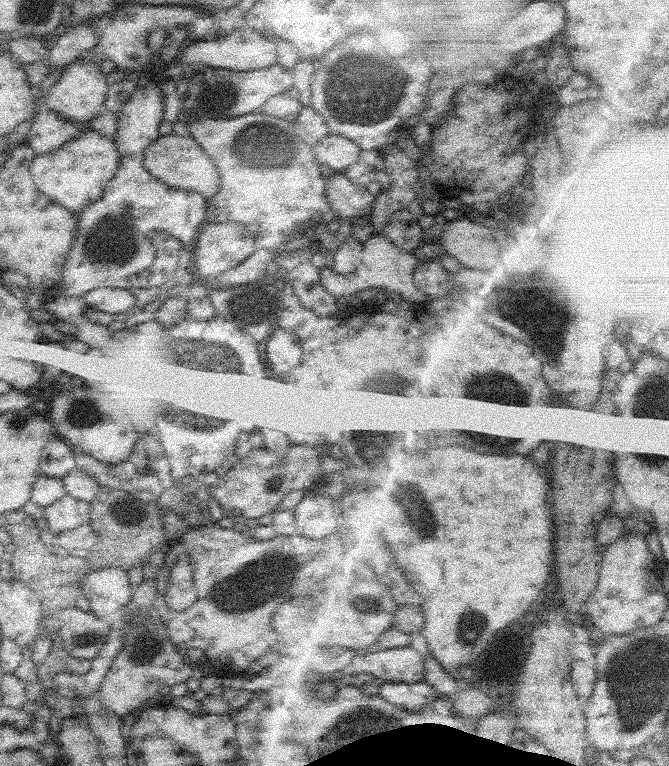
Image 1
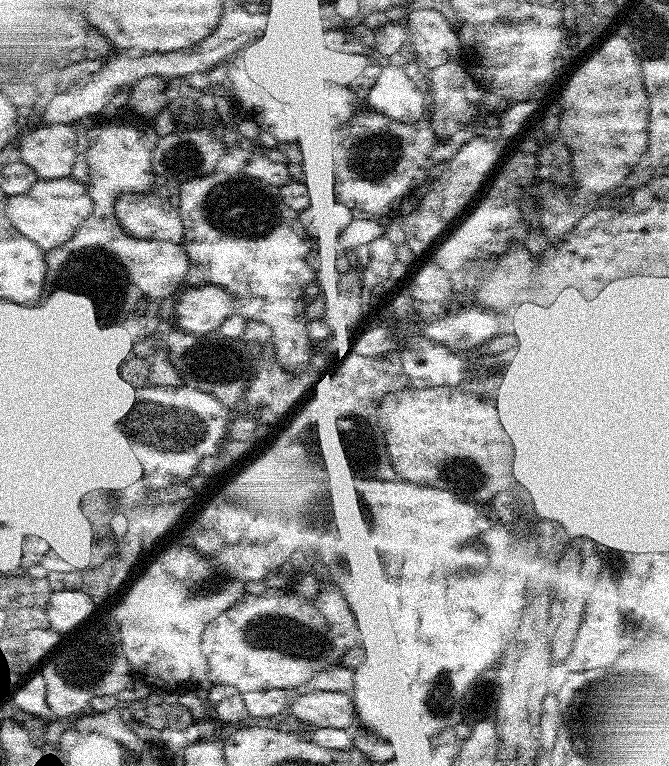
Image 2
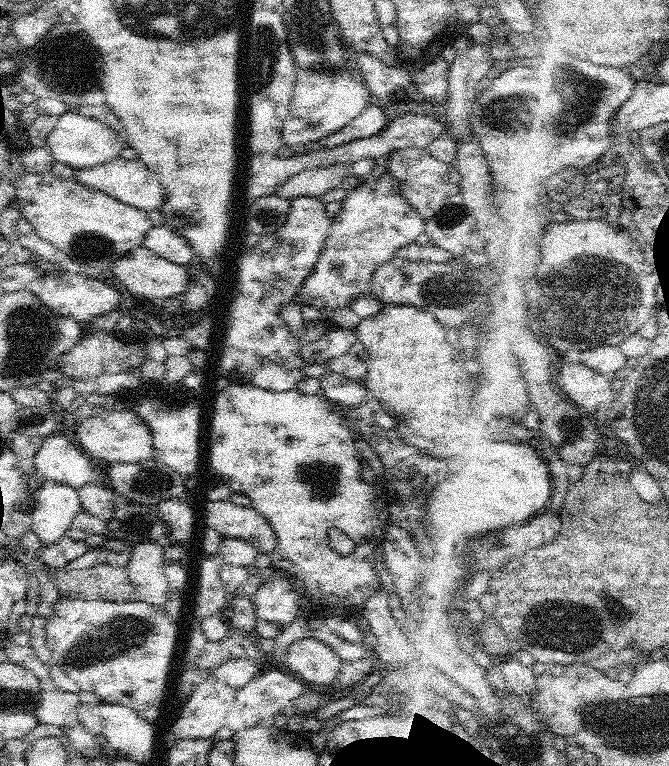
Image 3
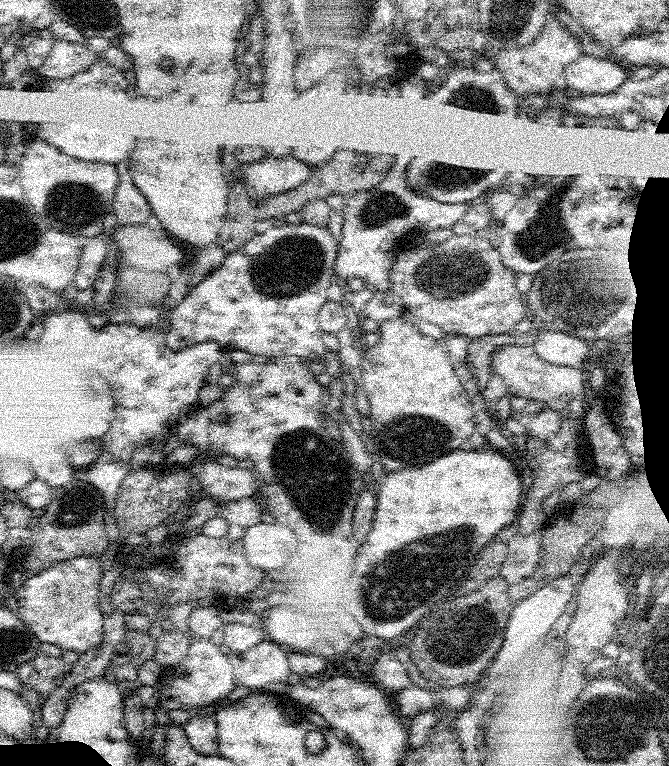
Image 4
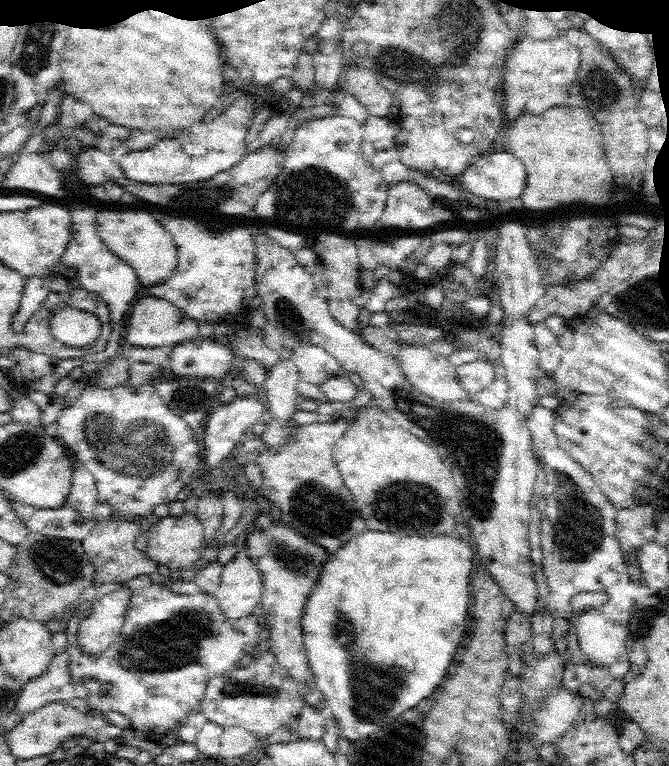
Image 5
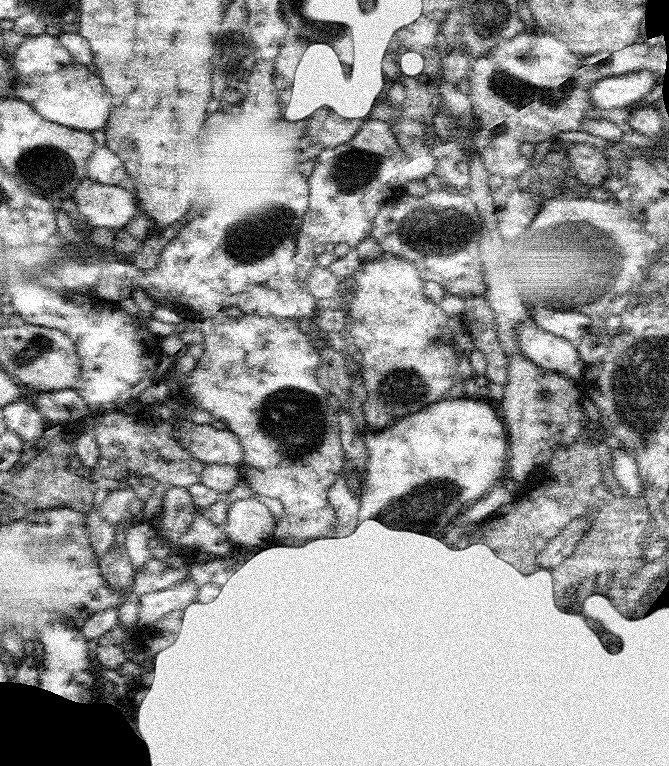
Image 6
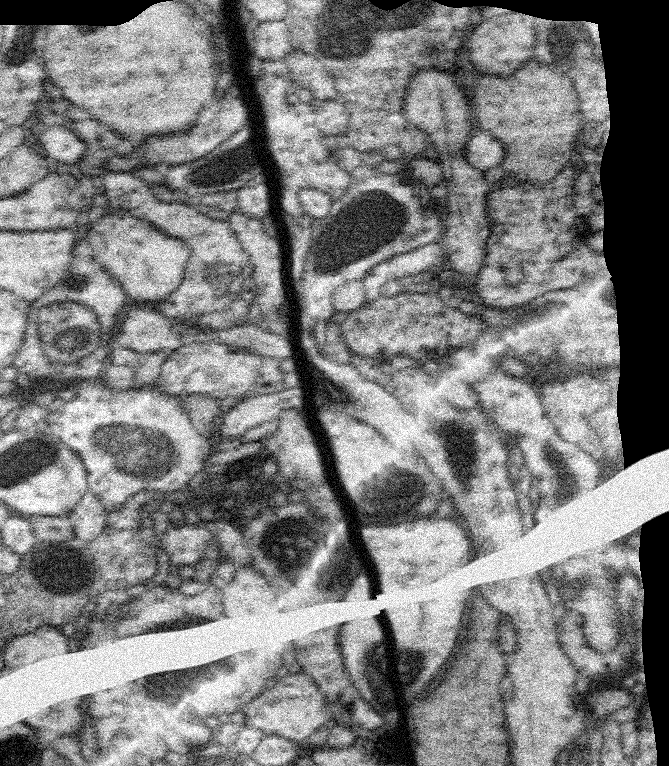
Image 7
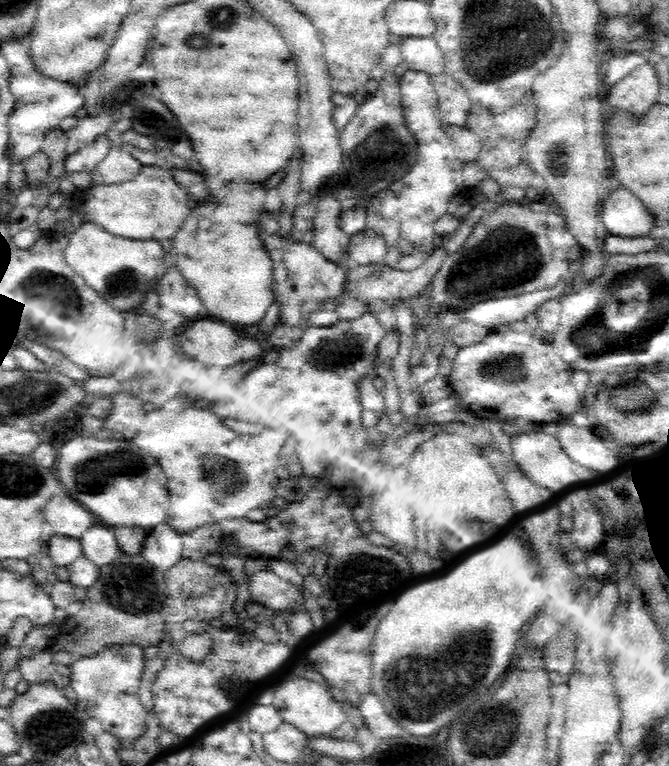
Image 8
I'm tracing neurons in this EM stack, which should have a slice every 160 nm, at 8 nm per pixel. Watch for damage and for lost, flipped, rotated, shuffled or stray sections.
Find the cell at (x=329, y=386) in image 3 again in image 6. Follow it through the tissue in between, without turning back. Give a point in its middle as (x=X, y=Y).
(x=235, y=263)

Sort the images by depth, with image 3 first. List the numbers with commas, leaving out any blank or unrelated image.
3, 6, 4, 8, 7, 5, 1, 2

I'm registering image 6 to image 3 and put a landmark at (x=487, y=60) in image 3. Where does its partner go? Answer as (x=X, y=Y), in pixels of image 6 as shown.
(x=477, y=17)

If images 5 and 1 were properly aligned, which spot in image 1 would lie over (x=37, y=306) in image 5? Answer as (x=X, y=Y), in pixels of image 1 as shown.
(x=96, y=244)

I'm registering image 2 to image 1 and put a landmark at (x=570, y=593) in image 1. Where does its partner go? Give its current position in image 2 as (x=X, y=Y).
(x=545, y=635)

